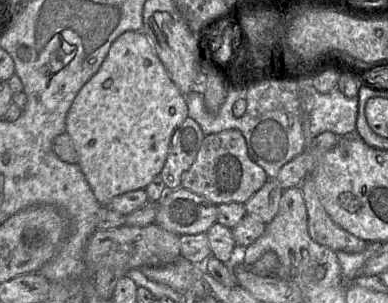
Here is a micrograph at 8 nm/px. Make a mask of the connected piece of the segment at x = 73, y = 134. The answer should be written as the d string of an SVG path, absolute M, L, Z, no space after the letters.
M127 31L120 35L112 43L99 70L75 97L66 117L66 132L74 142L77 164L99 203L107 205L118 195L145 189L160 174L172 135L187 117L185 95L171 80L148 37L142 31Z

